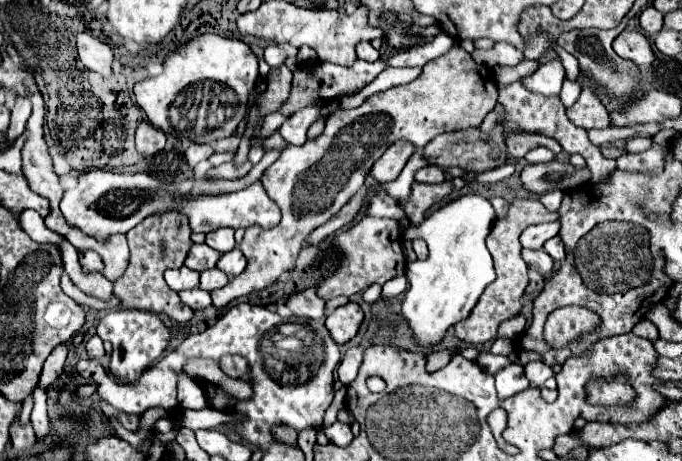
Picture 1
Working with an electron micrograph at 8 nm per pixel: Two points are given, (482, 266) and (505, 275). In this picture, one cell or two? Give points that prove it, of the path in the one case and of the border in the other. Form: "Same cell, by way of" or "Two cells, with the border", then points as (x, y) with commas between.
Two cells, with the border (475, 306), (480, 295), (484, 293), (486, 287), (496, 278), (492, 256), (485, 244), (486, 237), (490, 234), (492, 228)

